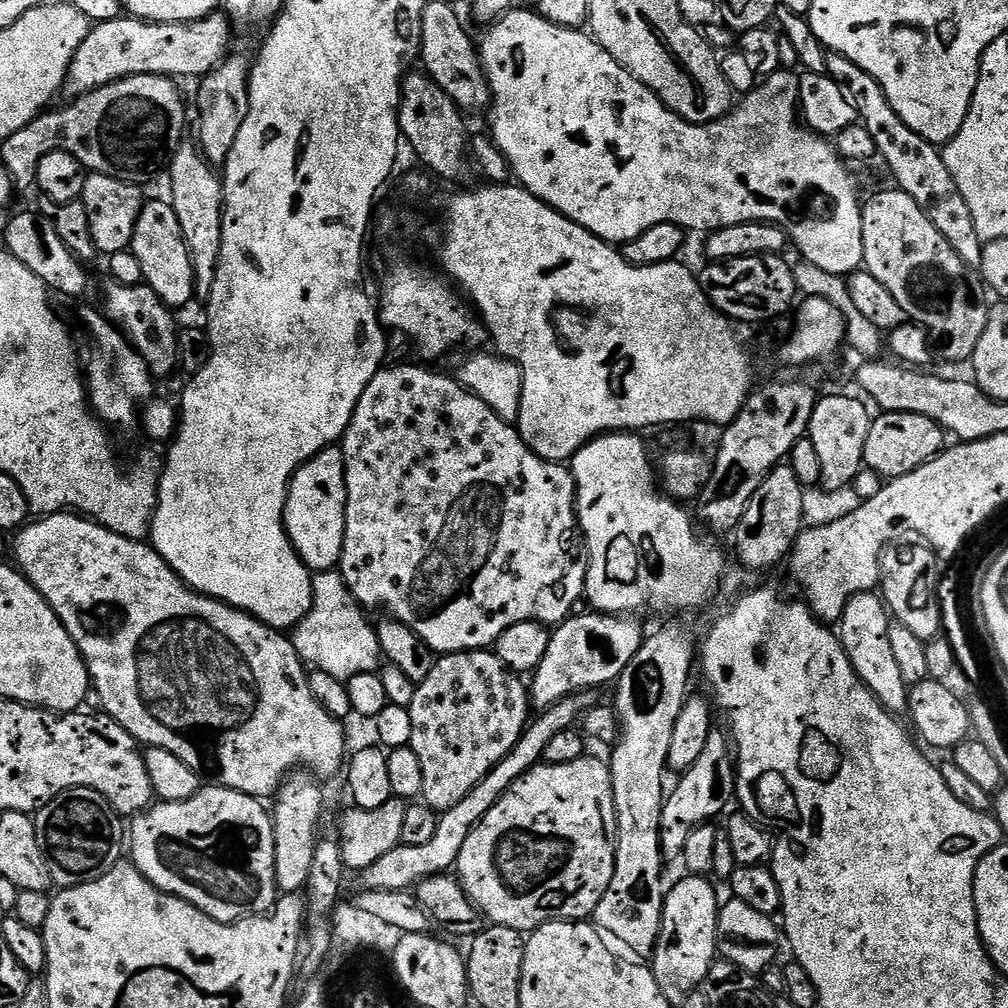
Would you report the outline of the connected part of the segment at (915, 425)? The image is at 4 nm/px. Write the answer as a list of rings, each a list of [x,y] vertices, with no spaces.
[[[880,412],[873,419],[870,434],[866,434],[863,467],[885,481],[902,478],[902,474],[910,474],[940,455],[946,447],[944,439],[946,433],[940,424],[922,414]]]

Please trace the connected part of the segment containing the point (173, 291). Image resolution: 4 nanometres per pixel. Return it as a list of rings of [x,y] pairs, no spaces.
[[[149,199],[145,203],[142,214],[138,214],[138,222],[134,226],[130,250],[142,266],[143,283],[152,288],[164,304],[173,310],[179,310],[188,303],[193,303],[196,295],[196,278],[194,266],[190,262],[190,250],[186,250],[178,214],[174,214],[167,199]]]

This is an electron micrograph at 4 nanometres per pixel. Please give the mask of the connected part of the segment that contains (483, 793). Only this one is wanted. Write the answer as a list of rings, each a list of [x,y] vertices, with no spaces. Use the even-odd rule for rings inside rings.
[[[592,690],[575,692],[574,695],[564,698],[562,702],[543,709],[537,715],[540,717],[537,720],[535,717],[524,729],[514,750],[510,750],[506,758],[502,758],[502,762],[498,762],[498,766],[494,766],[490,774],[486,774],[486,778],[482,778],[482,782],[478,782],[478,786],[474,786],[474,790],[470,790],[470,794],[462,798],[462,802],[458,802],[458,806],[454,806],[449,812],[440,816],[438,834],[430,838],[426,846],[397,846],[394,850],[390,850],[390,854],[382,854],[378,862],[363,869],[362,876],[365,884],[363,887],[369,892],[406,892],[415,889],[416,885],[426,878],[439,876],[455,869],[458,854],[462,854],[462,845],[466,843],[466,838],[470,838],[478,822],[486,818],[489,810],[504,797],[506,790],[510,790],[515,780],[522,778],[531,768],[535,768],[543,761],[546,745],[556,735],[562,734],[562,730],[576,728],[581,723],[582,717],[596,707],[598,703],[596,696],[597,693]]]

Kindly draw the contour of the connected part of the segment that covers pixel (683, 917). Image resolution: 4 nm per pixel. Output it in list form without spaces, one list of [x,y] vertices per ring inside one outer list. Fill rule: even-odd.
[[[681,875],[676,885],[667,889],[660,937],[650,957],[650,967],[669,1005],[682,1006],[694,993],[705,987],[712,965],[718,959],[716,931],[722,903],[716,897],[717,885],[708,876]]]

